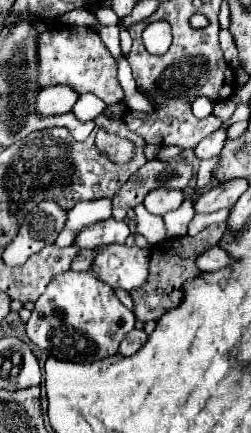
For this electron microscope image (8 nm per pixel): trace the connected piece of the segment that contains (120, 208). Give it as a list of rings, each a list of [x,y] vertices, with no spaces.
[[[152,160],[146,162],[130,180],[118,190],[118,196],[114,196],[112,206],[114,206],[114,218],[124,220],[128,210],[144,202],[144,196],[150,190],[156,190],[160,186],[166,188],[186,188],[192,178],[192,166],[182,160],[182,162],[162,162],[162,160]]]

